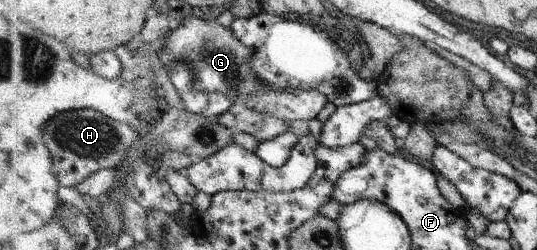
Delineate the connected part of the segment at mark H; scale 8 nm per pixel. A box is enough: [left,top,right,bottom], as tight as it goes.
[45,109,140,189]

